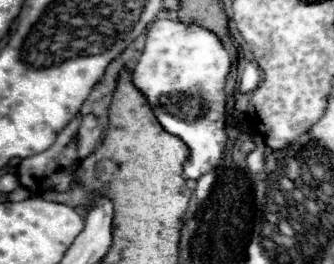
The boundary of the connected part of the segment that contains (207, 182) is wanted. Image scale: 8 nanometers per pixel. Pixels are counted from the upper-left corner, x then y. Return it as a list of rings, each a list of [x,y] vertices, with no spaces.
[[[210,172],[208,173],[208,175],[204,175],[204,177],[200,177],[200,179],[198,179],[198,183],[196,183],[196,189],[194,189],[194,193],[196,193],[196,197],[198,197],[199,202],[203,201],[206,195],[209,195],[215,180],[215,172]]]

